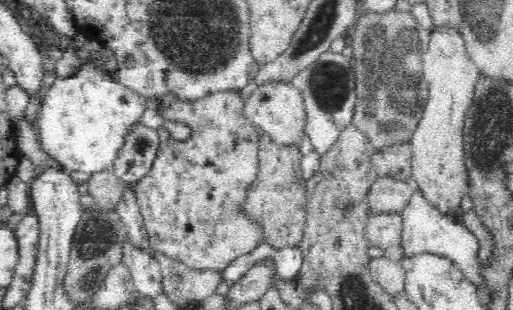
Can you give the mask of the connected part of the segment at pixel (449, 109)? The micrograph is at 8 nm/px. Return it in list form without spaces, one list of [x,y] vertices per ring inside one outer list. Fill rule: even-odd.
[[[434,27],[430,33],[429,51],[422,56],[422,79],[429,86],[429,99],[413,131],[413,180],[423,189],[426,199],[444,213],[452,212],[467,194],[465,186],[462,127],[466,107],[473,97],[479,69],[469,59],[461,33],[453,28]]]

